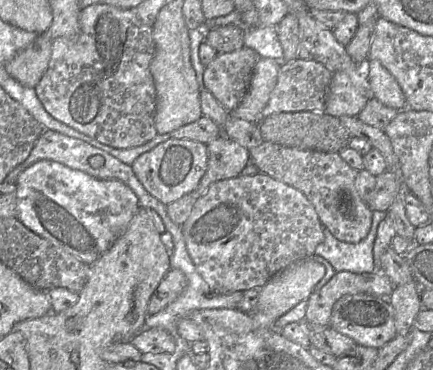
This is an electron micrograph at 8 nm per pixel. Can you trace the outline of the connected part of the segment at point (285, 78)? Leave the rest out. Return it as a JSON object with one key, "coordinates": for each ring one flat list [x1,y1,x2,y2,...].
{"coordinates":[[300,58,291,61,283,60,278,71,276,86,270,94,262,116,281,112,325,111,326,96,332,74,333,72,320,62]]}

